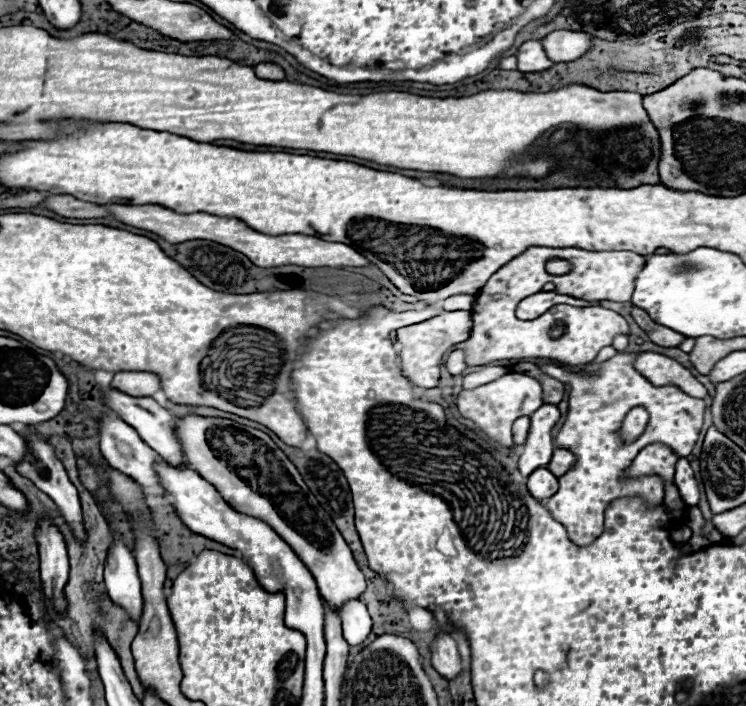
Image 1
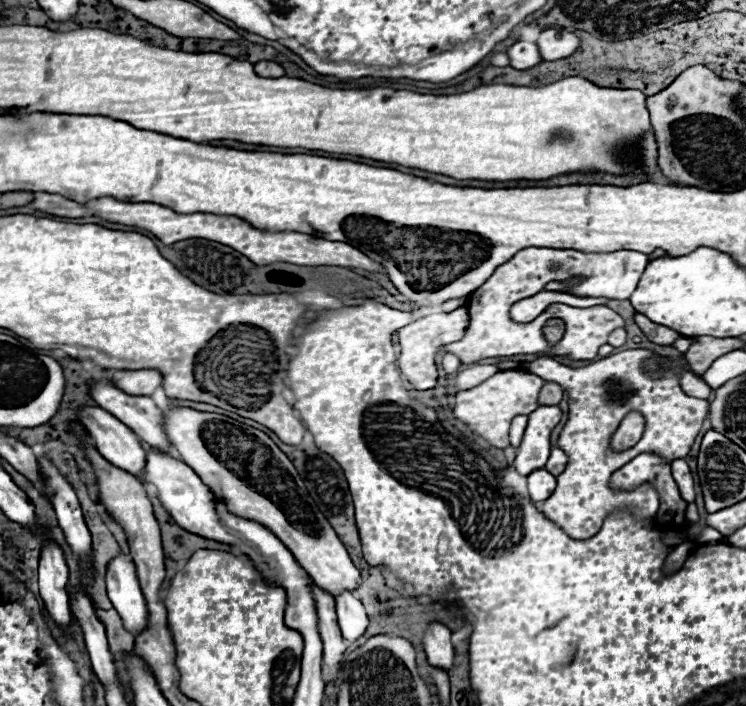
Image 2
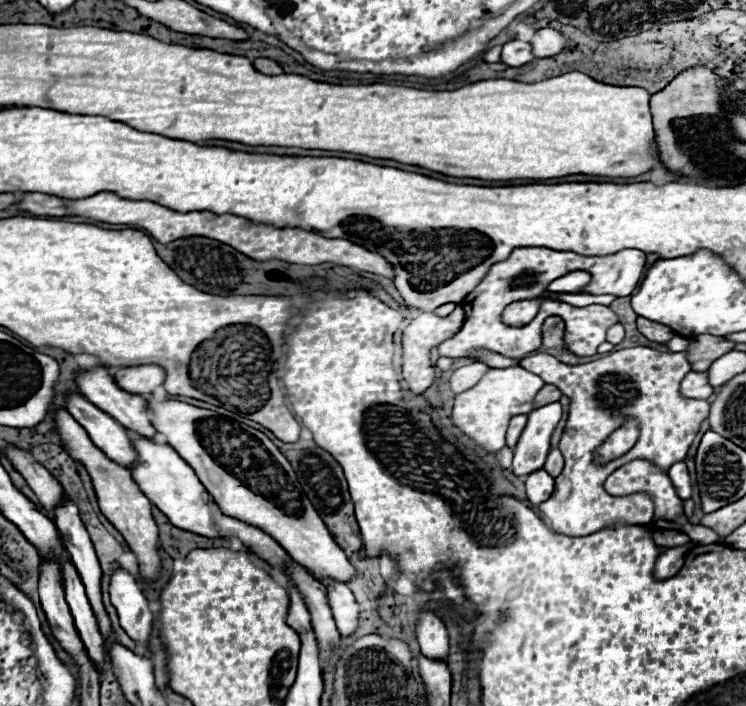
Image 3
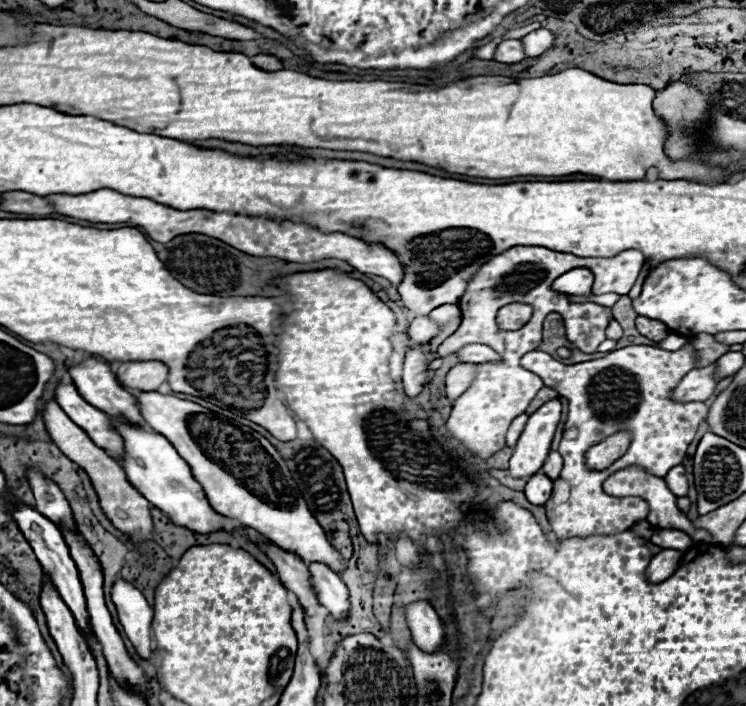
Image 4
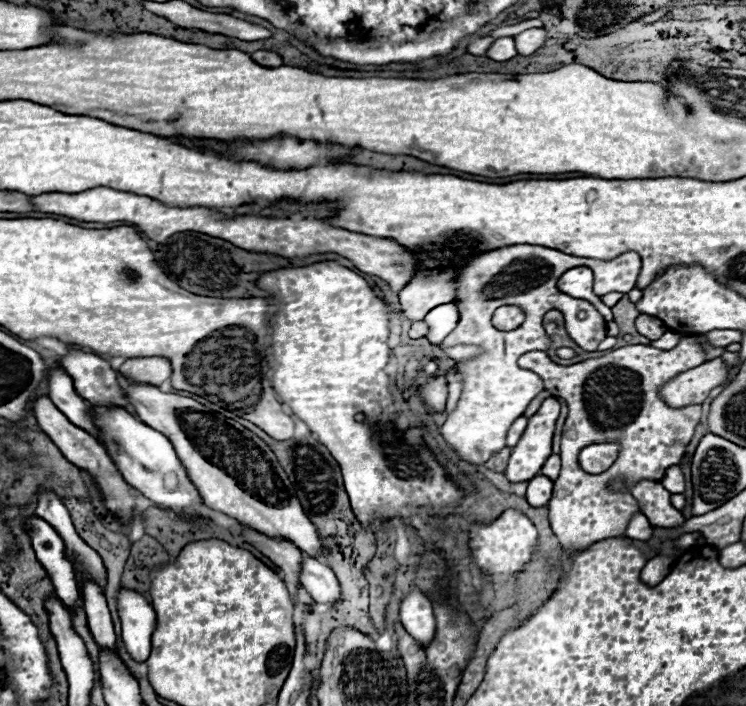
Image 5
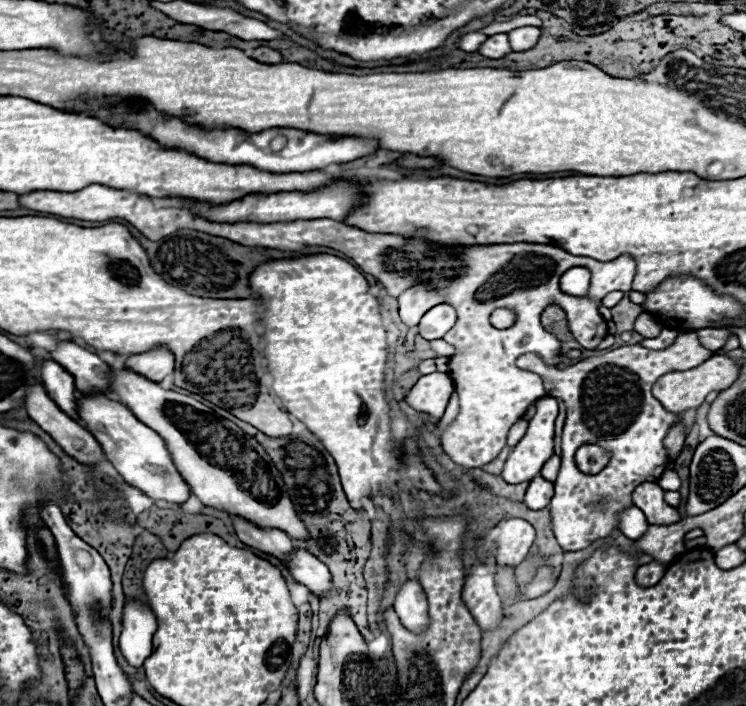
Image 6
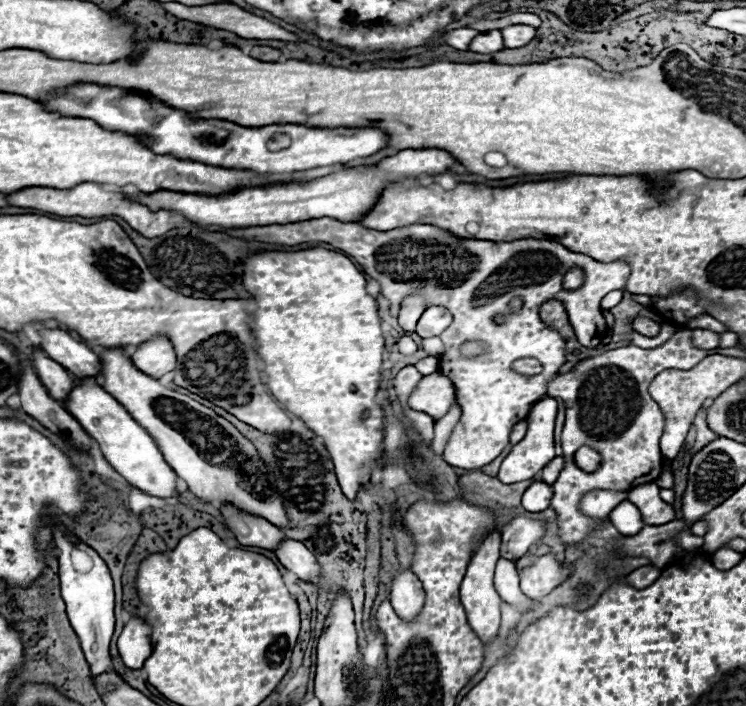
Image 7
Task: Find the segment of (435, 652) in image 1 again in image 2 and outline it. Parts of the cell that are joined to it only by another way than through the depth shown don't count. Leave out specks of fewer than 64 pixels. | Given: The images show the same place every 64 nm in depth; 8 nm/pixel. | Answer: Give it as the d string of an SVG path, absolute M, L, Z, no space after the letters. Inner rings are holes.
M428 624L426 636L424 636L424 650L426 658L434 668L450 670L454 666L454 646L450 642L450 630L442 624Z

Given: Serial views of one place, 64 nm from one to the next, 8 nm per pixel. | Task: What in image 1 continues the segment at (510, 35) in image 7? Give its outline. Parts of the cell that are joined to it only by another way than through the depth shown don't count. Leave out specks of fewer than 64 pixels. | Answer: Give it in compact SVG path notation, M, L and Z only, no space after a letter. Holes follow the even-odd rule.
M556 30L542 38L542 46L554 62L574 62L592 48L592 36L584 32Z

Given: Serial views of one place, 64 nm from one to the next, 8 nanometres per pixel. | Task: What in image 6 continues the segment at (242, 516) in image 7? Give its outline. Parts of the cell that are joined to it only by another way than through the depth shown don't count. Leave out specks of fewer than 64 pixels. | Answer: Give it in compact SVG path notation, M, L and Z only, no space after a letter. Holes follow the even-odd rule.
M230 516L230 518L234 522L238 538L244 544L278 558L282 564L286 564L288 558L292 556L292 550L296 550L296 542L290 536L286 536L282 530L264 530L238 516Z

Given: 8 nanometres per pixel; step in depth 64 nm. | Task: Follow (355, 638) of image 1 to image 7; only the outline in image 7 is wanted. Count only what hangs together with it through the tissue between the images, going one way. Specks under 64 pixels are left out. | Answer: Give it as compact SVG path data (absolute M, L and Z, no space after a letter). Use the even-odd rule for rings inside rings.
M284 540L284 544L276 548L276 556L280 564L290 572L294 572L300 580L312 584L318 582L322 574L322 566L316 562L316 556L298 540Z

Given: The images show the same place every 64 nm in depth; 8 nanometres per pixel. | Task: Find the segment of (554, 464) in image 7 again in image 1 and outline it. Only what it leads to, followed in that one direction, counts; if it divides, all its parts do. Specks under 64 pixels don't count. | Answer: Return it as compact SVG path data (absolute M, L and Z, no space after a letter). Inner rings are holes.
M554 450L554 456L552 456L552 462L548 464L548 468L556 474L556 476L562 476L570 470L570 466L574 464L574 454L568 452L568 450Z

